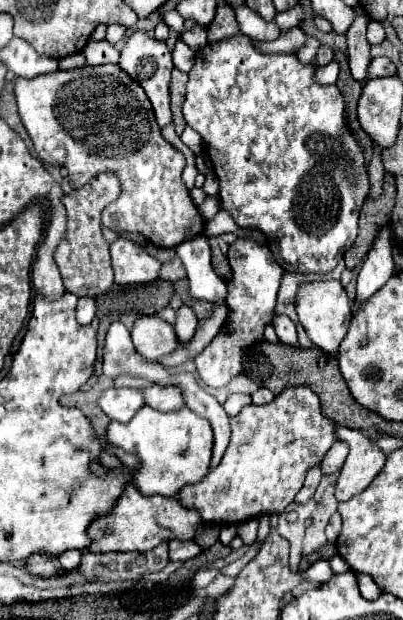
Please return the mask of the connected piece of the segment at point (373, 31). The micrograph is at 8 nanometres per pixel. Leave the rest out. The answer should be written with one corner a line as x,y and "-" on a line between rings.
372,20
370,26
368,26
368,34
366,36
368,36
368,42
370,44
382,44
384,38
386,38
386,32
384,32
384,28
382,28
380,22

